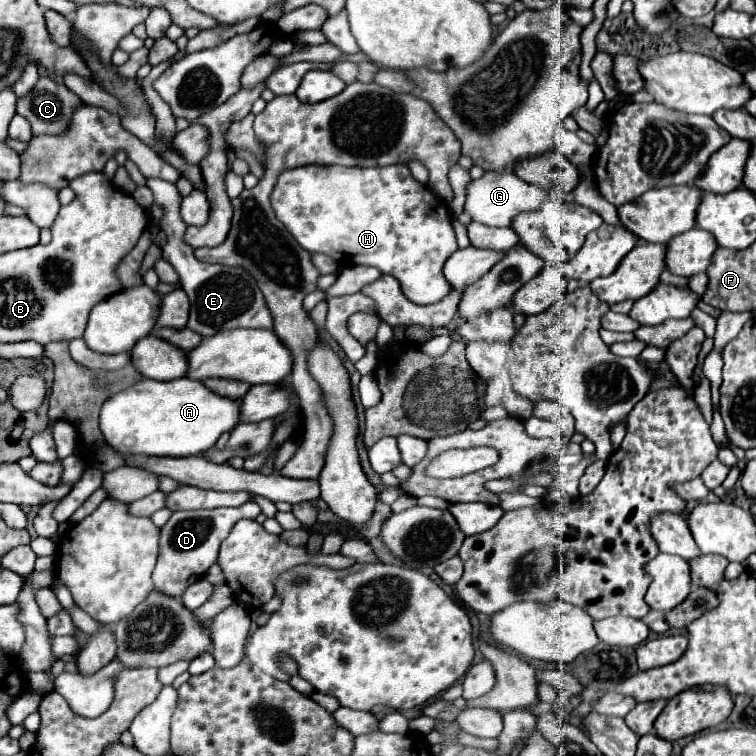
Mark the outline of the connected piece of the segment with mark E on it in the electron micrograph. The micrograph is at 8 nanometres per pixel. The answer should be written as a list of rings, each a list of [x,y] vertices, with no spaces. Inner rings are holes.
[[[148,178],[146,186],[154,192],[154,198],[156,198],[154,202],[164,208],[164,218],[160,222],[160,228],[164,230],[168,244],[162,248],[162,256],[174,266],[174,270],[180,276],[180,286],[186,290],[190,298],[188,328],[202,336],[214,336],[230,328],[272,328],[272,314],[250,272],[246,272],[240,266],[206,264],[194,258],[190,244],[184,242],[184,232],[188,226],[184,224],[178,212],[182,198],[176,186],[172,182],[158,180],[158,178]]]

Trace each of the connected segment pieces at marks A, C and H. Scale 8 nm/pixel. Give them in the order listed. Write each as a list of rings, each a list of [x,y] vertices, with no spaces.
[[[144,378],[104,402],[100,430],[106,442],[118,452],[144,456],[194,456],[210,450],[224,432],[230,432],[238,424],[240,406],[240,400],[216,396],[216,392],[210,392],[200,380],[176,378],[170,382],[158,382]]]
[[[42,74],[36,86],[22,98],[18,98],[18,114],[24,116],[30,126],[32,134],[60,134],[66,130],[70,116],[82,100],[74,92],[70,92],[62,82],[52,80],[50,76]]]
[[[308,164],[280,172],[274,192],[270,196],[276,218],[288,228],[296,242],[308,252],[328,254],[340,266],[366,264],[376,266],[384,274],[400,280],[402,292],[414,304],[434,304],[450,292],[444,278],[444,262],[458,250],[452,216],[442,200],[438,200],[426,184],[412,178],[406,164],[376,166],[376,168],[346,168]]]

